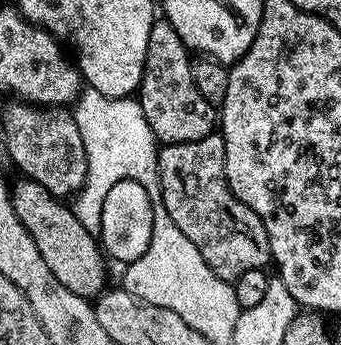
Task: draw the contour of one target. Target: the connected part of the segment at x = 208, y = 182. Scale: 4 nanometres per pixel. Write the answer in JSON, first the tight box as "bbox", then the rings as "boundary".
{"bbox":[158,133,272,281],"boundary":[[[213,133],[202,137],[198,141],[189,143],[165,143],[158,151],[158,173],[160,174],[160,199],[166,205],[166,213],[170,213],[170,221],[194,241],[194,249],[202,253],[202,261],[210,265],[210,269],[218,277],[235,281],[242,277],[242,273],[249,269],[267,268],[272,250],[266,229],[254,213],[254,209],[247,207],[230,189],[226,181],[226,145],[223,134]]]}

